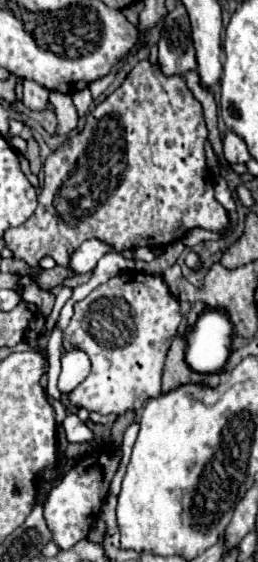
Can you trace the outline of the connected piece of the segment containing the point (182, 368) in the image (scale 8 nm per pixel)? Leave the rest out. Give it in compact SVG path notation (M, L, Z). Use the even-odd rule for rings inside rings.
M181 336L173 338L171 350L165 360L163 370L163 390L173 390L173 386L183 386L185 382L201 382L201 386L219 386L219 374L197 374L185 362L185 342Z

